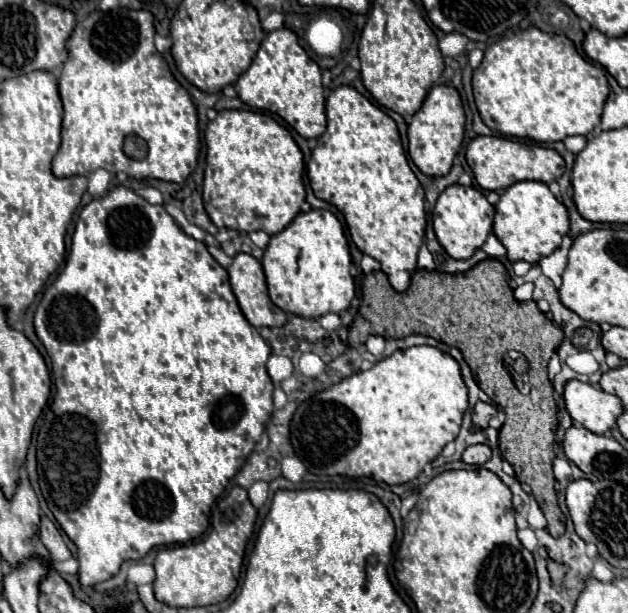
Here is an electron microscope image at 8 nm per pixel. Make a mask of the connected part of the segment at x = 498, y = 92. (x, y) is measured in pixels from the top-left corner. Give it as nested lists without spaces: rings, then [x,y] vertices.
[[[529,28],[529,30],[523,30],[511,38],[503,38],[495,44],[491,44],[487,50],[485,50],[485,58],[481,62],[481,66],[473,72],[473,96],[475,96],[475,104],[477,104],[477,110],[483,118],[483,122],[503,134],[503,136],[515,136],[515,138],[529,138],[529,140],[535,140],[535,142],[543,142],[543,144],[553,144],[553,142],[559,142],[559,140],[565,140],[567,136],[575,136],[575,134],[589,134],[593,132],[593,128],[599,124],[601,120],[601,110],[603,110],[603,104],[607,100],[607,94],[609,94],[609,82],[607,82],[607,76],[603,72],[601,66],[585,60],[577,48],[573,46],[573,42],[563,36],[563,34],[547,34],[547,32],[541,32],[539,28]]]

